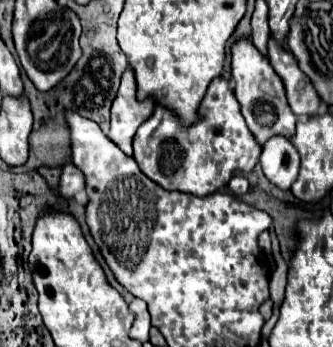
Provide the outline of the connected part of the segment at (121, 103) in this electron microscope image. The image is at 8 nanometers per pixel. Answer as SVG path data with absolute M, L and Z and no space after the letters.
M128 66L122 74L120 90L112 102L112 120L108 132L108 138L112 138L112 142L128 156L132 156L132 138L138 126L152 114L154 106L152 96L144 100L136 98L136 76Z

